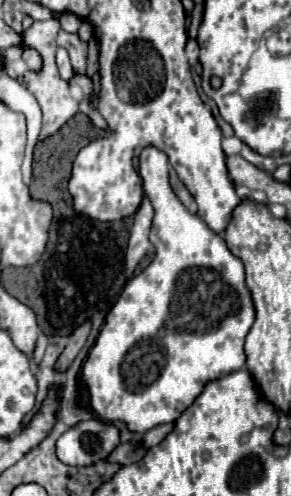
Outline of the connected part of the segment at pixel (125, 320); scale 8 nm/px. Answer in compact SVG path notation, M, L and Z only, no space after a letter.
M144 148L142 154L140 154L140 178L144 182L144 194L150 198L152 202L152 208L154 208L154 220L152 220L152 232L150 232L150 242L154 244L156 248L156 254L152 258L152 262L138 274L134 276L122 290L120 298L116 300L116 304L110 308L106 320L104 320L104 326L94 342L94 346L90 348L84 364L82 364L82 372L80 372L80 382L82 386L86 388L86 394L88 394L88 404L92 408L92 412L100 418L100 420L106 420L106 422L124 422L126 428L130 432L138 432L138 434L144 434L148 432L150 428L154 426L160 426L160 424L170 424L174 422L188 406L190 402L196 400L198 392L202 392L204 384L208 380L214 380L218 376L224 376L224 374L230 374L230 372L236 372L240 368L246 366L246 352L244 352L244 340L254 324L254 304L250 300L250 292L246 288L246 282L244 282L244 268L242 268L242 260L238 260L226 246L224 238L210 232L210 228L206 228L206 224L196 216L192 214L182 202L180 198L176 196L176 192L172 190L170 186L170 176L168 176L168 156L158 150L158 148Z

